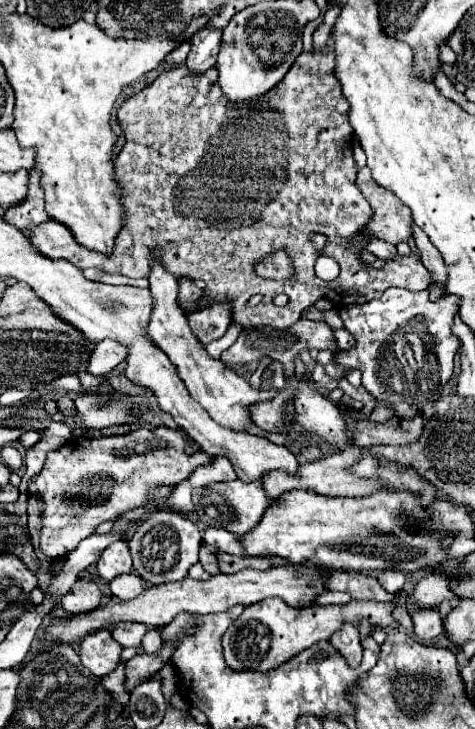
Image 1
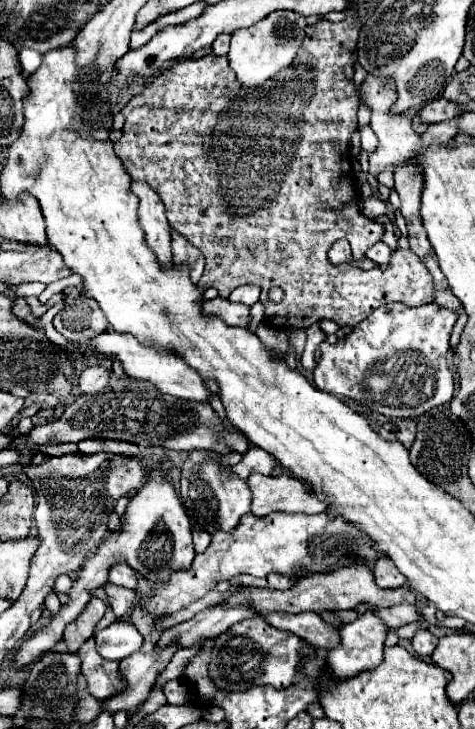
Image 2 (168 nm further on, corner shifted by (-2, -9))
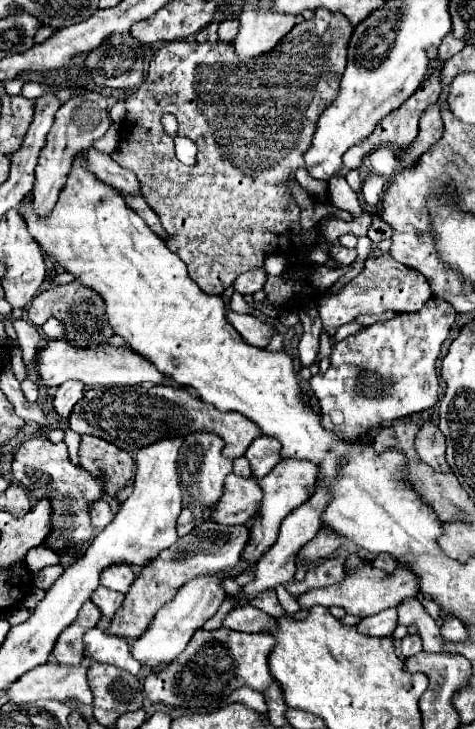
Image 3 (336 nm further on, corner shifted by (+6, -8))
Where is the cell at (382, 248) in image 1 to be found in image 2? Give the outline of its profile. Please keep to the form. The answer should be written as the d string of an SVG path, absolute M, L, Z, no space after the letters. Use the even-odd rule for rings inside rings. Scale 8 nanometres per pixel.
M375 243L371 245L367 251L365 251L365 257L375 261L375 263L389 263L389 257L391 257L391 247L387 247L385 243Z

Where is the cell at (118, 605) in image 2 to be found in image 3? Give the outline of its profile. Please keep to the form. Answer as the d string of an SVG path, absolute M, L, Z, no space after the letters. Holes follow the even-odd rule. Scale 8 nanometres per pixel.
M99 586L99 590L95 590L95 594L91 594L91 600L93 600L93 604L101 610L101 614L105 616L105 618L113 618L113 614L115 614L115 610L123 604L123 598L125 598L125 594L121 594L121 592L115 592L115 590L109 590L109 588L103 588L103 586Z

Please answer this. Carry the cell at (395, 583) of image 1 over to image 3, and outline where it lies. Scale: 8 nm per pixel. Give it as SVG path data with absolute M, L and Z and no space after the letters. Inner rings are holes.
M379 554L377 558L371 560L371 566L379 568L379 570L385 570L387 574L391 574L395 570L395 560L393 558L387 558L387 554Z

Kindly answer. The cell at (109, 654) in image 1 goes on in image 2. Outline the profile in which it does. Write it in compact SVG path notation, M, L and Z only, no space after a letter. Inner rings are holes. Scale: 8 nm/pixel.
M89 639L79 649L81 671L89 683L89 693L99 701L107 701L115 697L123 689L123 681L119 675L119 663L107 661L97 653L95 641Z

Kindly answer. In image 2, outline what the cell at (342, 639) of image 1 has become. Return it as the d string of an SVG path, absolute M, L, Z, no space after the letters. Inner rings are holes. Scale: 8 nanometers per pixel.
M269 613L269 615L263 615L263 619L275 629L283 629L293 635L299 635L301 639L305 639L317 649L321 647L331 651L341 643L339 629L331 623L325 623L317 613L297 613L297 615Z

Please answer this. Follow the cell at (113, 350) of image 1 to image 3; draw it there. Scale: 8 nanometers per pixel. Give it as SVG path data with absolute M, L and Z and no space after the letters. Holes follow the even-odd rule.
M69 380L69 382L61 384L57 388L57 394L55 394L55 400L53 400L55 412L59 416L67 418L73 410L73 404L77 404L83 398L83 392L85 392L85 384L79 382L79 380Z

